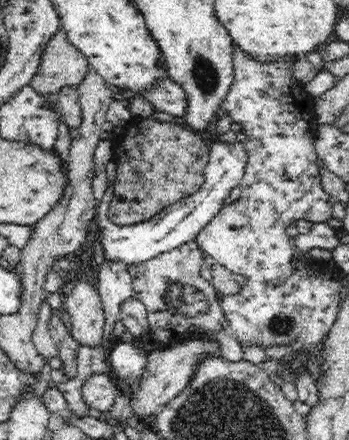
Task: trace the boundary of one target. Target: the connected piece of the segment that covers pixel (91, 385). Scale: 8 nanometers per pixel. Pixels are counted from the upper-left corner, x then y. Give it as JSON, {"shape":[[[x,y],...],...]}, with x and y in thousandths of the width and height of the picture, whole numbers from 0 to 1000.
{"shape":[[[275,850],[246,861],[235,889],[244,918],[292,936],[330,918],[341,884],[307,852]]]}

